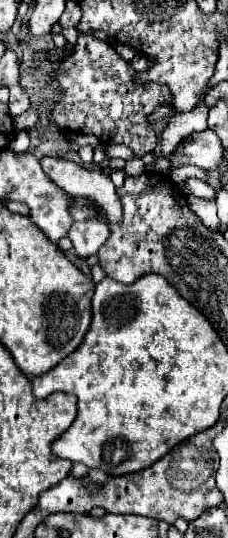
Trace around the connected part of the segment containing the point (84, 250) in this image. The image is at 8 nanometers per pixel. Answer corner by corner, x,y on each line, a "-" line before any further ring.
89,219
89,221
75,221
69,231
69,239
73,241
73,249
81,257
95,255
99,247
105,245
109,237
109,225
105,221

